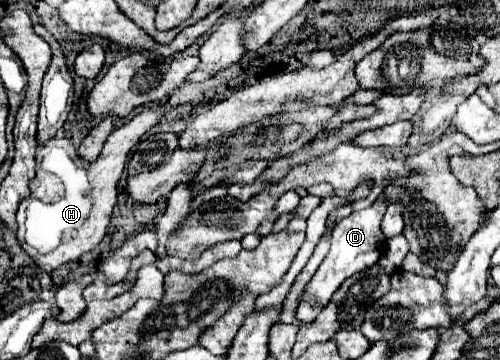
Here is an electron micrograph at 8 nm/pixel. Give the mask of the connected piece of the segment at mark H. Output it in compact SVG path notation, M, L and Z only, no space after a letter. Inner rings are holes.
M164 107L144 109L118 131L114 131L104 147L102 155L94 163L86 163L78 157L76 147L66 137L52 137L36 149L36 177L30 181L30 197L18 207L18 241L22 249L34 257L36 265L44 271L54 271L62 263L78 261L82 253L92 251L110 223L112 209L116 205L116 183L122 177L126 157L130 149L142 139L142 135L158 125L166 115ZM30 203L40 203L40 209L30 209Z

